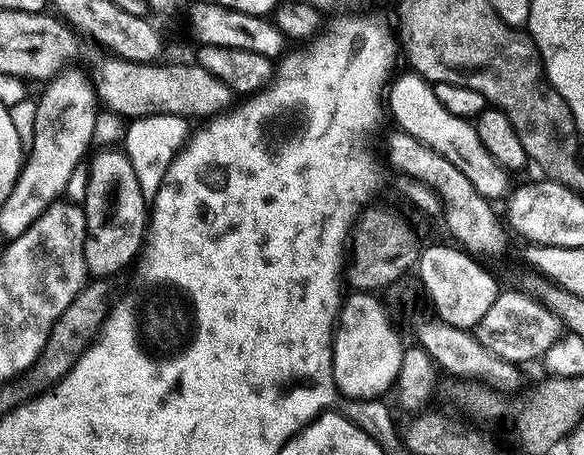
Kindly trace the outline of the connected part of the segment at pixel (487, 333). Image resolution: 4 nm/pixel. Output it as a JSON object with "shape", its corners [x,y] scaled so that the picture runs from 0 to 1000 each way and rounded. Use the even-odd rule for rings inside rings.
{"shape":[[[890,635],[860,637],[848,653],[848,670],[834,679],[827,705],[820,705],[813,721],[820,758],[848,776],[848,785],[887,802],[901,802],[911,789],[925,791],[962,732],[964,721],[950,688],[943,688],[920,657],[909,655]]]}

